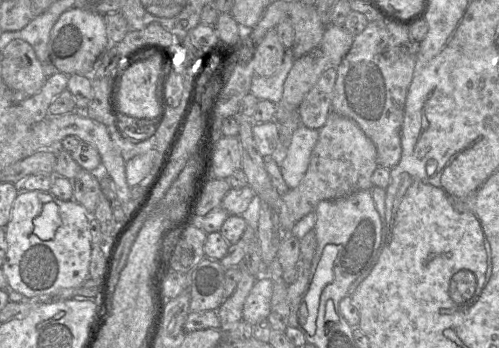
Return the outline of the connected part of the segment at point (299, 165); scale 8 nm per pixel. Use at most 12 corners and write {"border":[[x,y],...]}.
{"border":[[299,126],[280,161],[289,189],[303,179],[319,129]]}

